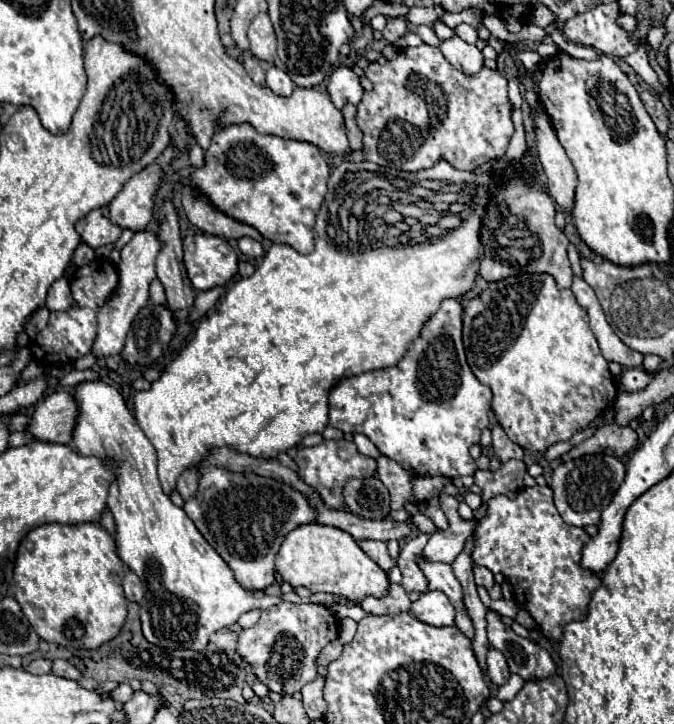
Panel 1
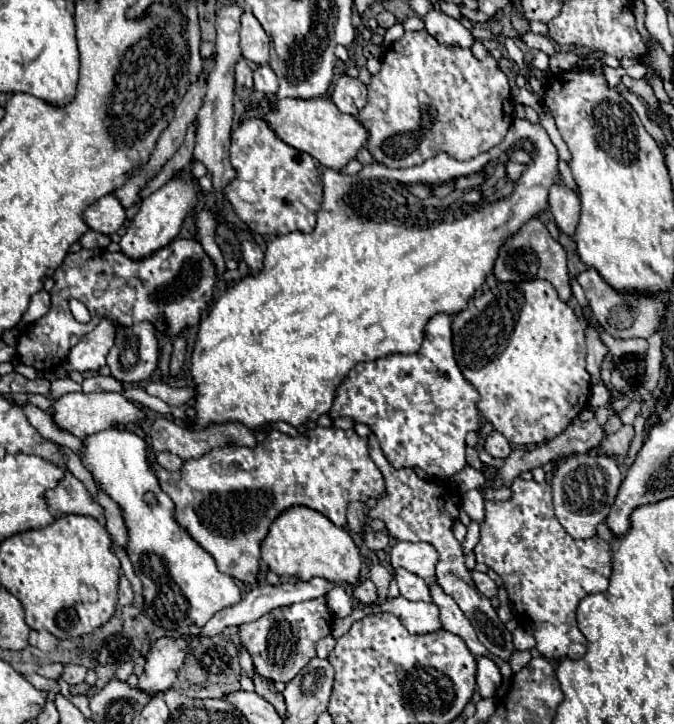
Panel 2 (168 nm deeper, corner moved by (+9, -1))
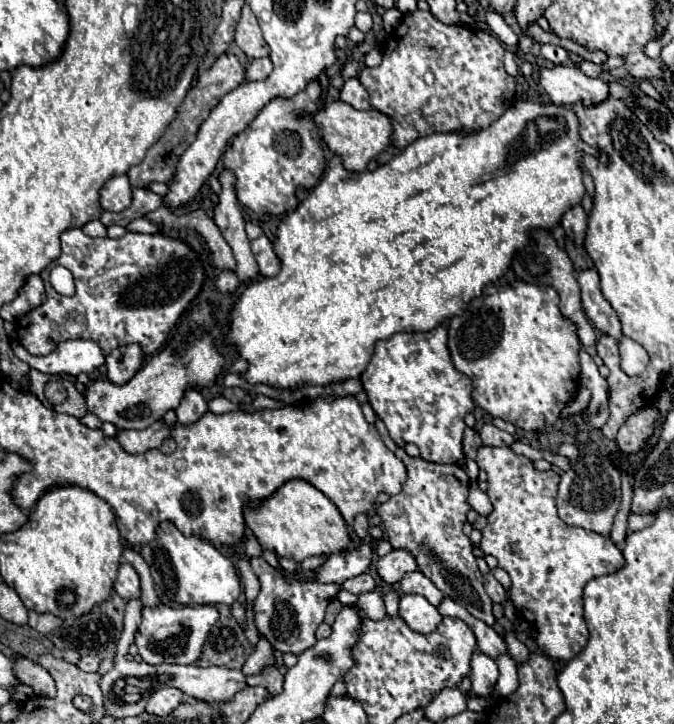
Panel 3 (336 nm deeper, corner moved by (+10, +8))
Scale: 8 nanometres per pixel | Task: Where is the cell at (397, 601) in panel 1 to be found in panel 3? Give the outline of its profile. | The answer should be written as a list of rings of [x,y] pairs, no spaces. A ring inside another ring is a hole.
[[[361,573],[357,577],[351,577],[347,581],[343,581],[341,585],[345,591],[349,593],[355,593],[355,595],[361,595],[361,593],[367,593],[371,589],[375,589],[375,579],[369,575],[369,573]]]

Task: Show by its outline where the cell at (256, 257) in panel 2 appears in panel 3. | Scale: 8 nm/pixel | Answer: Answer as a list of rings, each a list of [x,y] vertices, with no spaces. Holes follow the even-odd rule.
[[[259,237],[255,241],[251,241],[251,249],[255,253],[255,259],[259,263],[259,269],[261,269],[261,275],[263,277],[275,277],[281,269],[281,259],[277,257],[275,249],[273,249],[273,243],[269,237]]]

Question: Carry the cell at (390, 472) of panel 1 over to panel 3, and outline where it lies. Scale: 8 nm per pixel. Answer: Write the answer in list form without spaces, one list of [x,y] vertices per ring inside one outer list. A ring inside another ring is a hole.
[[[377,419],[375,427],[383,443],[405,463],[409,473],[405,487],[397,495],[389,497],[387,503],[377,507],[377,515],[383,521],[389,543],[395,549],[409,551],[415,557],[419,571],[427,579],[431,579],[431,583],[437,589],[441,589],[461,607],[465,607],[477,619],[485,621],[487,625],[493,625],[495,617],[491,613],[491,599],[485,593],[483,575],[471,551],[473,545],[469,537],[463,535],[461,531],[463,523],[467,521],[465,515],[471,509],[467,503],[467,493],[469,493],[467,473],[459,465],[439,465],[439,463],[429,463],[421,457],[409,457],[389,437],[389,431],[385,429],[381,419]]]

